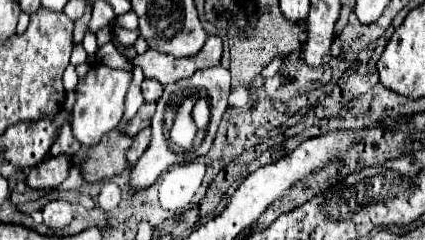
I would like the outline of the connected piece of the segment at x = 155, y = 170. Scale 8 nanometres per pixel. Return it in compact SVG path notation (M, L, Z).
M163 96L157 102L157 112L151 120L153 140L147 148L147 154L141 156L141 160L137 160L137 164L133 164L133 172L131 172L133 190L149 188L171 166L183 164L185 160L193 158L191 152L175 152L171 148L171 142L165 136L165 104L167 104L167 98Z

